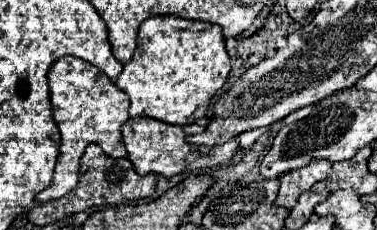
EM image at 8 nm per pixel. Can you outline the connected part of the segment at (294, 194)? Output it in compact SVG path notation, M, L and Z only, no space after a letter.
M315 159L309 165L295 169L295 171L287 171L285 175L279 177L281 181L281 189L277 195L277 205L285 207L285 209L293 209L299 195L307 189L311 189L317 181L323 181L327 177L327 171L331 169L329 161L321 161Z

